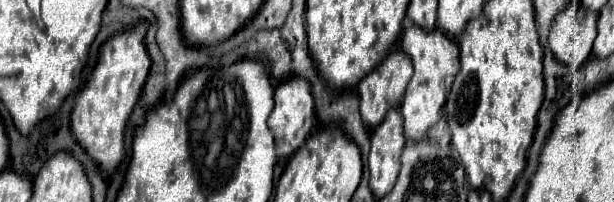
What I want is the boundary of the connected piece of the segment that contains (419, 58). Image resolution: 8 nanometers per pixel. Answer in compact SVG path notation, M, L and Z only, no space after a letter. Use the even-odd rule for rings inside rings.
M411 25L401 35L401 49L413 59L413 67L415 67L415 73L401 101L403 127L409 139L419 141L427 135L429 127L435 125L443 113L451 83L459 71L459 47L453 41L447 41L447 37L439 33L439 27L435 27L433 31L425 31Z

